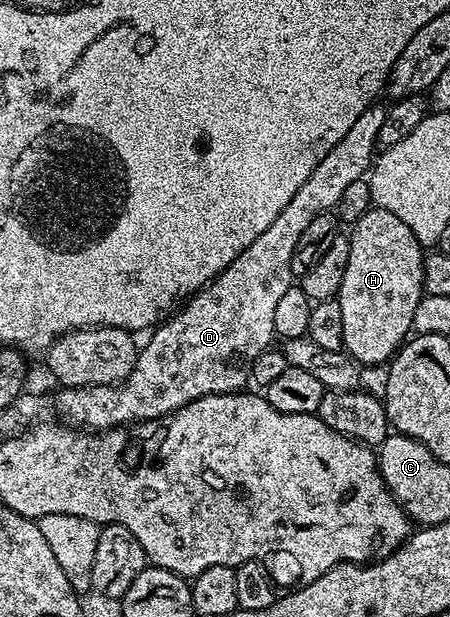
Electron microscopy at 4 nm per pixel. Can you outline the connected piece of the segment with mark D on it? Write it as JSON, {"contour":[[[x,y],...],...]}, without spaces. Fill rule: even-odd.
{"contour":[[[374,106],[363,110],[363,114],[355,118],[351,130],[347,130],[347,134],[343,134],[343,138],[339,138],[339,142],[335,142],[335,146],[331,146],[331,150],[317,163],[311,178],[307,178],[307,182],[303,182],[303,186],[295,190],[295,198],[291,198],[291,202],[283,206],[279,218],[275,218],[275,222],[271,222],[271,226],[267,226],[267,230],[263,230],[263,234],[259,234],[259,238],[255,238],[251,246],[244,248],[215,279],[200,289],[182,312],[174,311],[168,319],[152,329],[153,337],[146,344],[140,345],[137,361],[129,377],[120,384],[57,390],[53,396],[56,419],[78,430],[99,433],[106,428],[119,428],[142,420],[160,420],[204,396],[242,391],[250,383],[249,371],[255,358],[259,358],[259,354],[274,343],[275,309],[279,307],[279,298],[283,298],[283,294],[287,294],[287,290],[295,284],[291,258],[295,254],[295,242],[299,242],[299,234],[307,230],[308,224],[320,212],[336,209],[339,197],[345,193],[347,186],[351,186],[351,182],[366,179],[375,163],[379,130],[383,130],[386,118],[384,107]]]}

